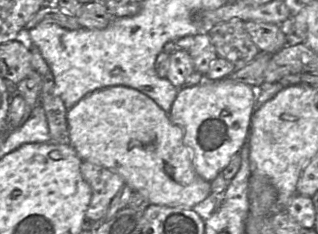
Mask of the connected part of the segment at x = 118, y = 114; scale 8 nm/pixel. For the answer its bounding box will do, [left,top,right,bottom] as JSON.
[67,86,211,208]

